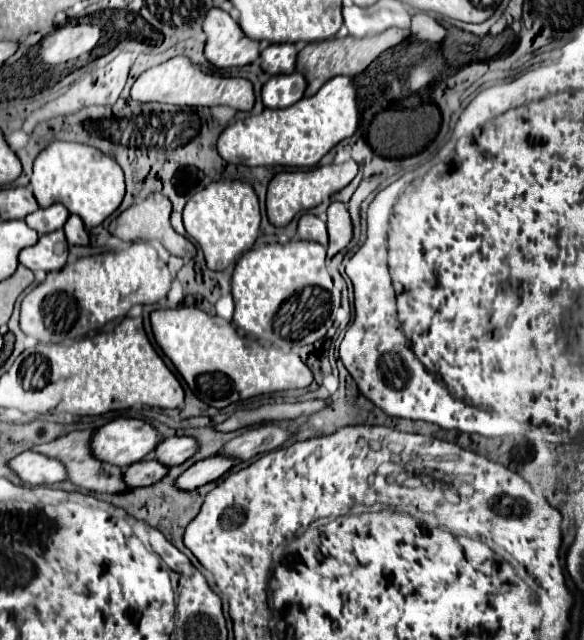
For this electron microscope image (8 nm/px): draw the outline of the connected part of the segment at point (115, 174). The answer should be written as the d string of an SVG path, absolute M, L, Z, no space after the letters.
M55 141L39 153L33 163L31 189L39 207L49 207L61 203L69 213L75 213L83 219L85 227L101 225L123 201L125 181L123 171L115 159L83 143Z

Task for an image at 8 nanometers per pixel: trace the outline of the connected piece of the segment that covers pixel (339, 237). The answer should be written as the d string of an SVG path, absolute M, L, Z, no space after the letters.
M333 201L327 209L327 229L329 229L329 247L327 257L337 255L353 239L353 223L345 203Z

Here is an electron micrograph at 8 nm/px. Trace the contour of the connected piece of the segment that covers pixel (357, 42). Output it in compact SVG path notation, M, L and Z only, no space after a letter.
M393 27L393 29L387 29L387 31L379 33L379 35L365 37L365 39L355 39L355 37L335 39L333 37L333 39L325 39L325 41L305 45L297 55L297 71L301 71L303 77L307 79L305 95L315 95L321 89L321 85L325 81L329 81L331 77L337 77L337 75L353 77L353 75L365 71L373 59L377 59L383 51L399 45L405 37L409 37L409 31Z

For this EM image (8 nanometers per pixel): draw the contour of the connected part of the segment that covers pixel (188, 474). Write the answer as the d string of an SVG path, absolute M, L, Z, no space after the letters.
M209 457L209 459L197 461L175 479L175 487L181 491L193 491L209 481L219 479L225 471L229 471L237 463L239 461L225 459L225 457Z

